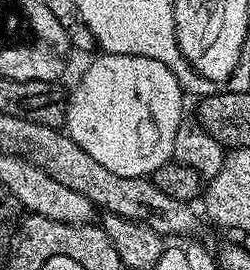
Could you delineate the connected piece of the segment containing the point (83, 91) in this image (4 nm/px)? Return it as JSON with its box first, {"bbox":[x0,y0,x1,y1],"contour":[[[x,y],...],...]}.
{"bbox":[65,54,184,178],"contour":[[[98,54],[94,58],[74,93],[69,93],[65,131],[100,166],[108,166],[108,170],[128,178],[150,178],[174,154],[176,130],[184,119],[180,82],[156,58],[128,54]]]}

